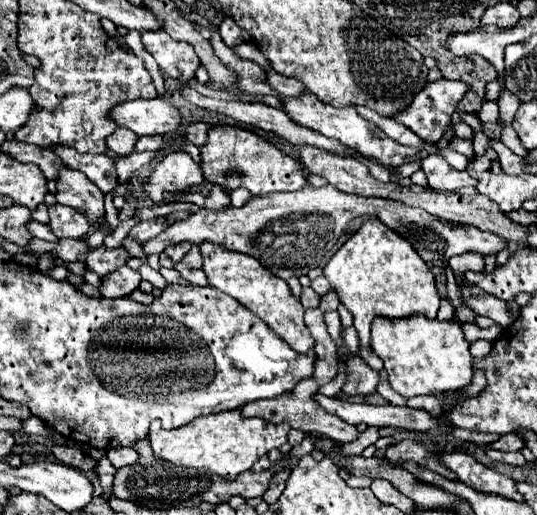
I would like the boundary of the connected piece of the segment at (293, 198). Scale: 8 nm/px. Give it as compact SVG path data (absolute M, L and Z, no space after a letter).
M327 184L323 188L305 186L297 192L253 196L245 202L245 206L231 208L227 212L199 210L187 220L177 222L169 230L147 240L143 244L143 250L147 256L151 256L161 254L167 246L175 246L181 242L213 242L217 246L223 246L225 250L253 256L275 276L289 280L291 276L301 276L297 274L297 270L301 268L323 268L341 236L347 234L349 222L357 218L381 220L387 228L403 236L425 262L445 262L451 256L465 252L497 254L499 250L507 248L507 242L493 232L481 232L479 228L469 228L469 224L445 222L421 208L411 208L403 202L345 194Z

